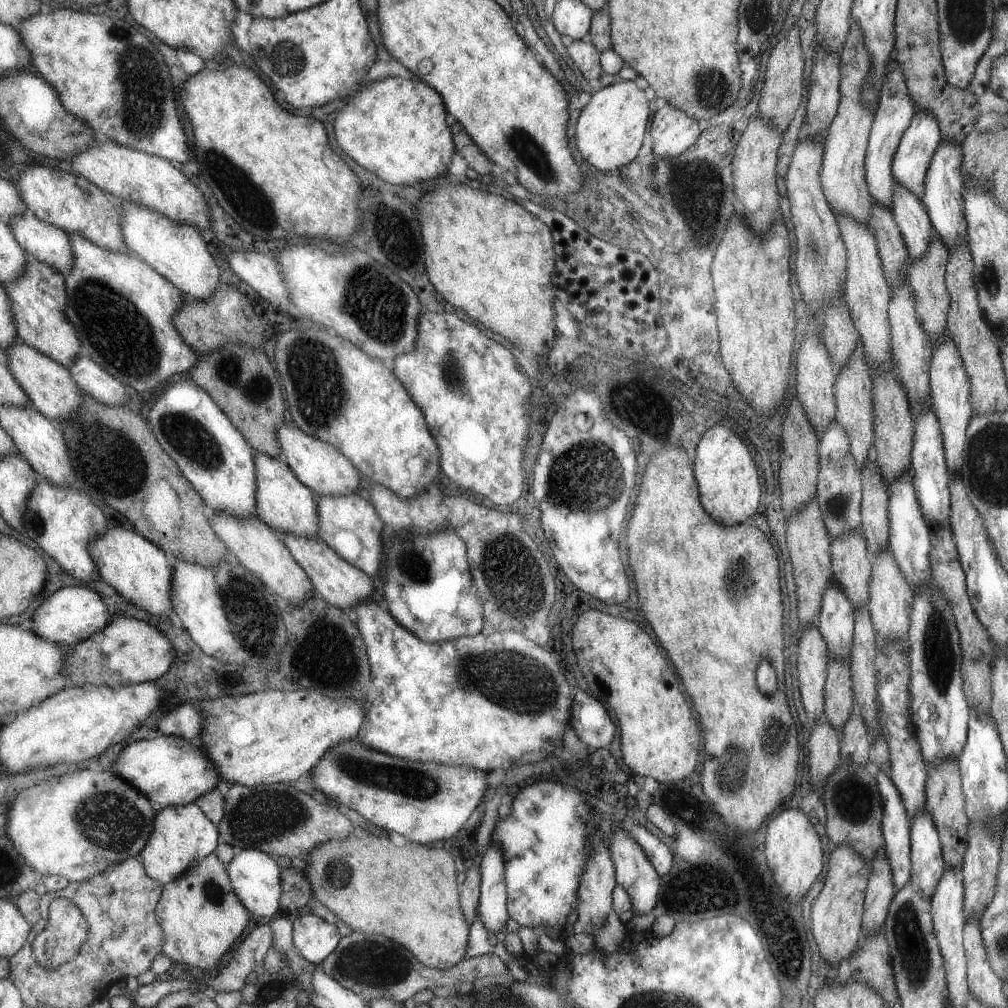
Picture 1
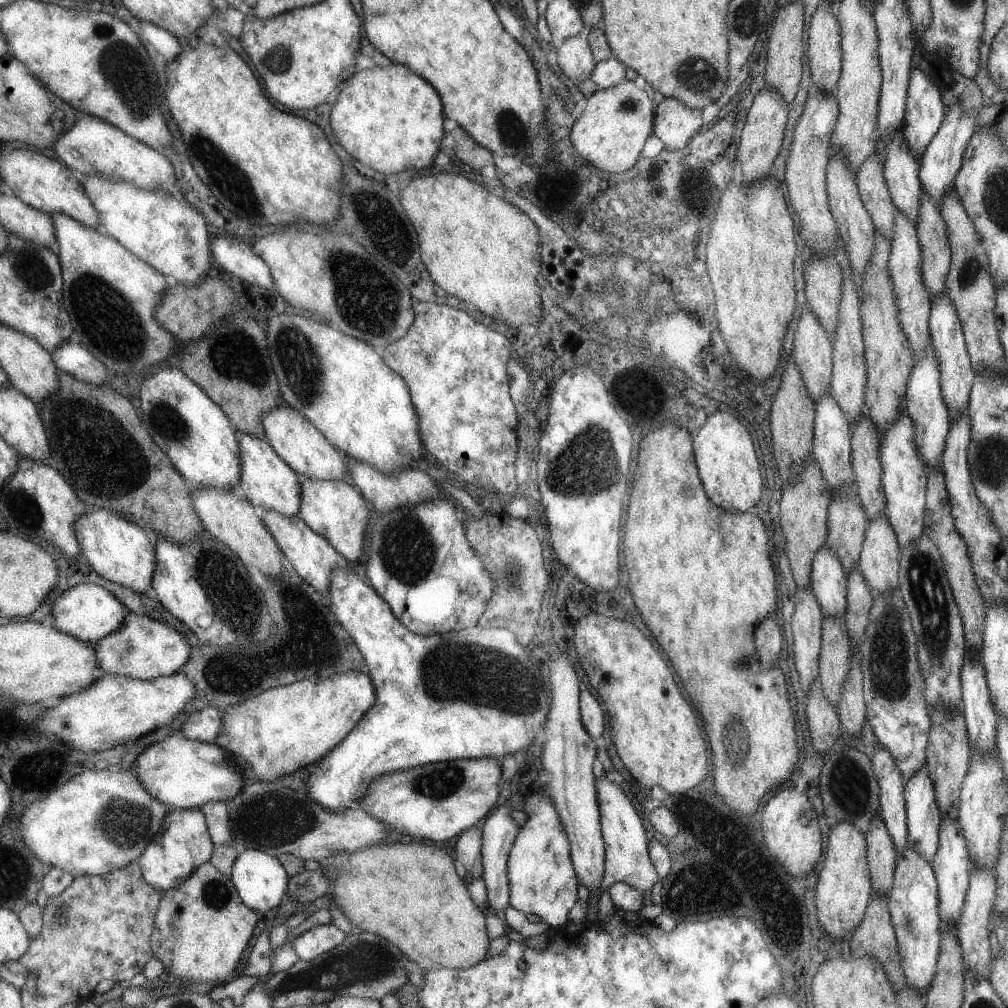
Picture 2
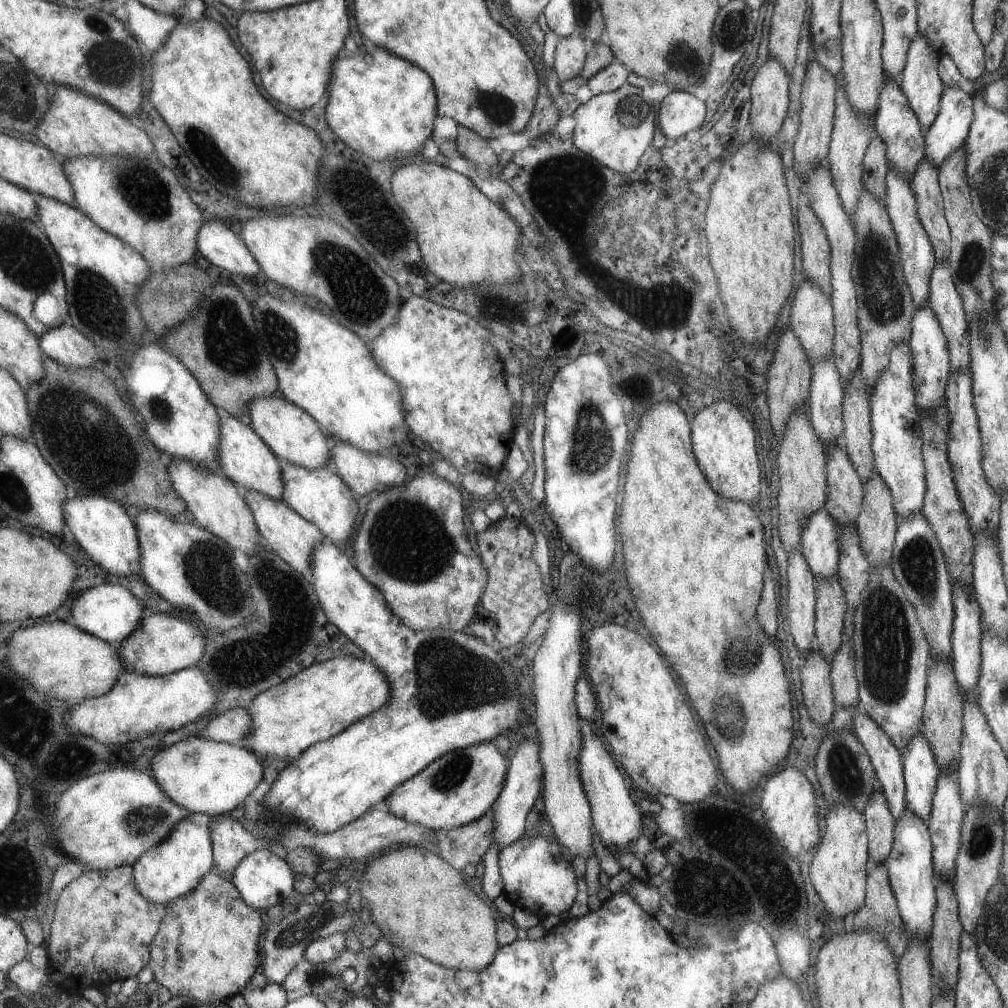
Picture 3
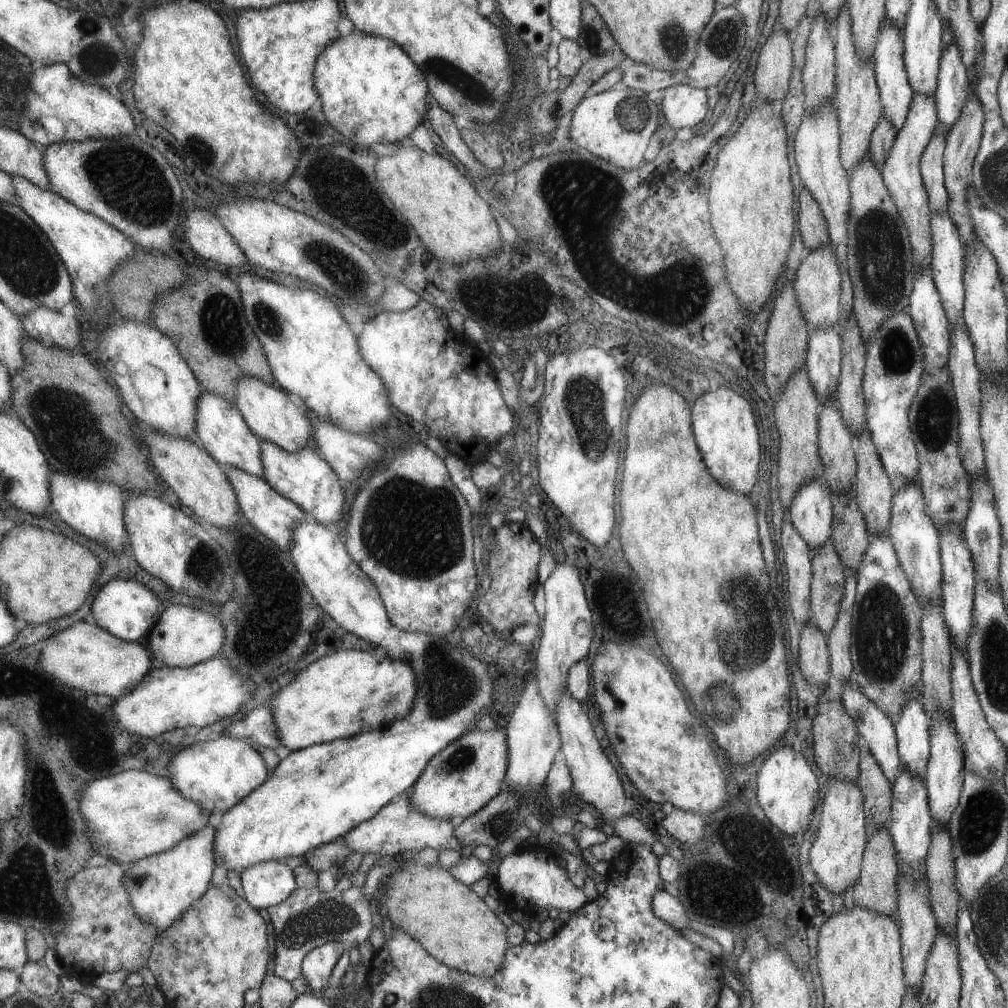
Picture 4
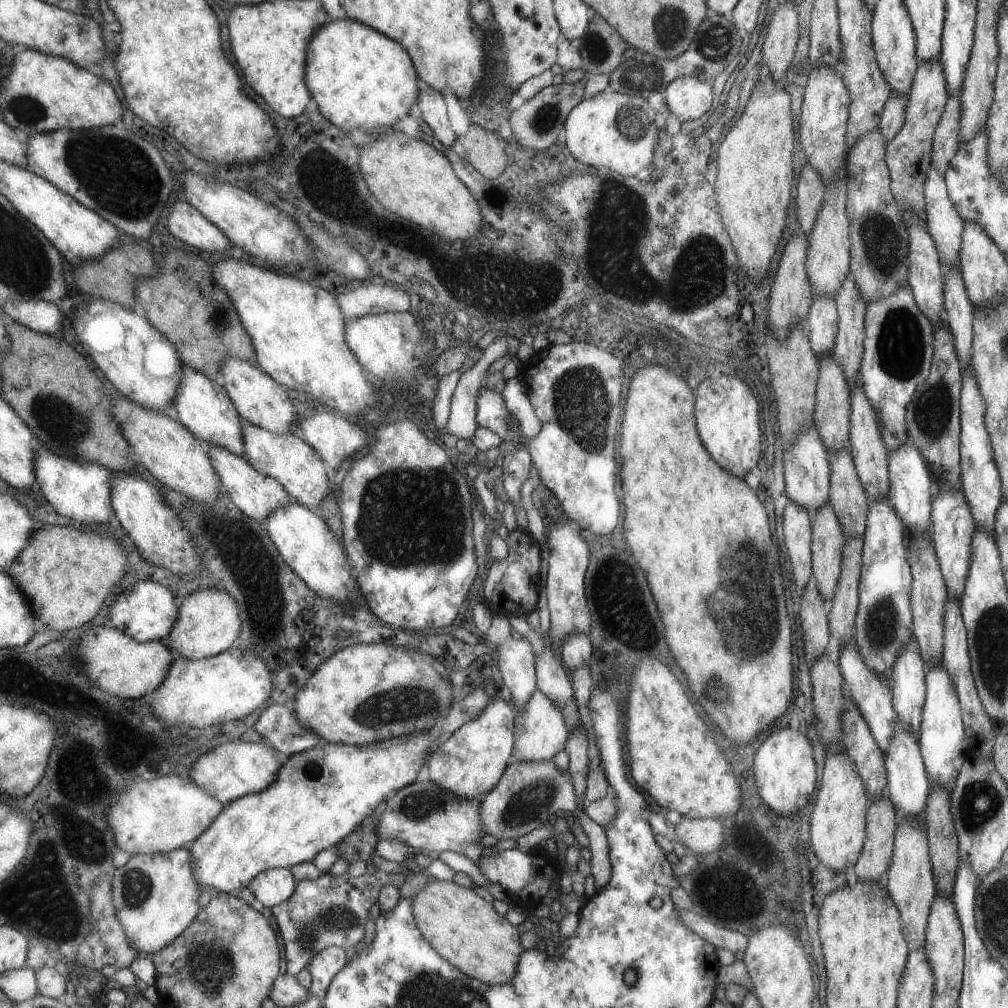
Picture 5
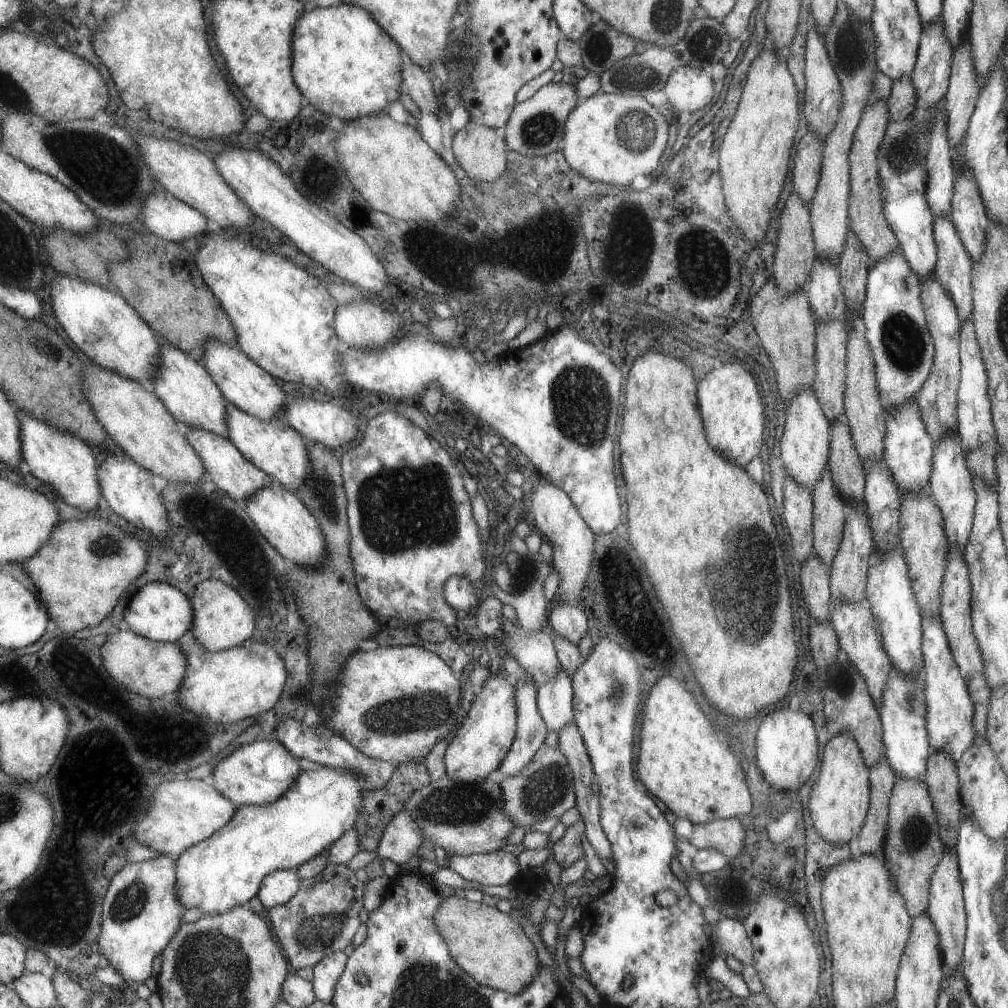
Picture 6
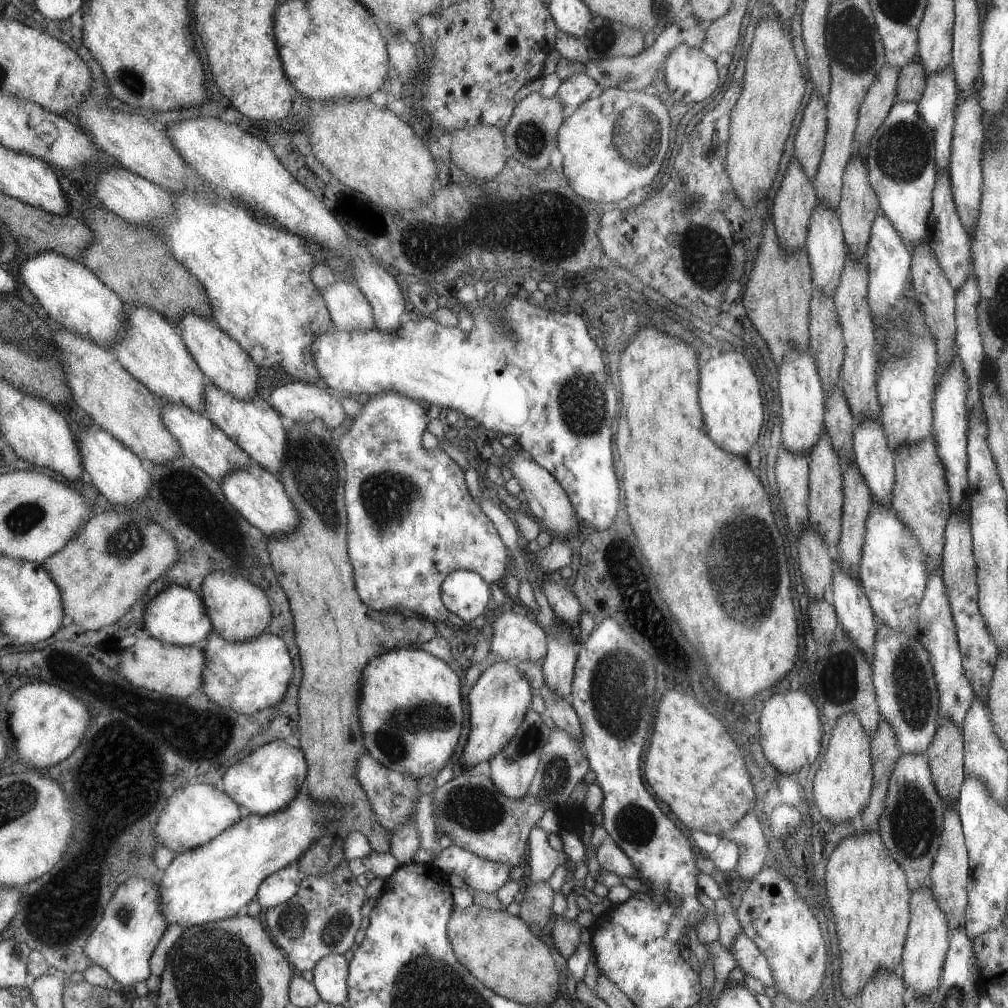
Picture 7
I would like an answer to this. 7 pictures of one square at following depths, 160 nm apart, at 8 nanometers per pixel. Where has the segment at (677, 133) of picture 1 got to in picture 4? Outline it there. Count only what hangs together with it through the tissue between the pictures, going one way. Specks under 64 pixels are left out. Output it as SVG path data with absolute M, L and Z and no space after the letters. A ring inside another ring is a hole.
M674 84L664 88L662 114L668 122L663 130L679 130L683 126L695 126L707 114L707 96L703 89Z

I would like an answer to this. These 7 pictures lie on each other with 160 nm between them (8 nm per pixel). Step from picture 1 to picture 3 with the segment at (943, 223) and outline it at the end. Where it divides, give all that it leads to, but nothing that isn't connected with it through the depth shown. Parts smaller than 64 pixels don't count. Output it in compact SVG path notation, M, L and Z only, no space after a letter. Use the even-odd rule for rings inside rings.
M954 87L944 88L936 120L923 130L924 156L937 168L964 144L973 120L973 104L972 95Z

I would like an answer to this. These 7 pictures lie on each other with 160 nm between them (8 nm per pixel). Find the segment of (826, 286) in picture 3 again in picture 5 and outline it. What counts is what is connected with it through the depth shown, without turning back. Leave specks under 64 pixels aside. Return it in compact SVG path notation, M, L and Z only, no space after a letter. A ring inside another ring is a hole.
M804 159L800 170L795 190L795 209L800 230L809 235L821 202L824 202L825 186L821 182L821 174Z

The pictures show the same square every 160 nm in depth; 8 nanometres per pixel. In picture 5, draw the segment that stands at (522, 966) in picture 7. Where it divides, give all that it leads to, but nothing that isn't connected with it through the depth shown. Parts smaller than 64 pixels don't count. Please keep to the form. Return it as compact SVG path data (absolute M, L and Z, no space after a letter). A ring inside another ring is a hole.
M427 879L425 886L410 898L413 900L416 926L441 958L485 985L511 982L524 951L519 946L517 930L503 916L499 916L491 903L453 881L435 879Z

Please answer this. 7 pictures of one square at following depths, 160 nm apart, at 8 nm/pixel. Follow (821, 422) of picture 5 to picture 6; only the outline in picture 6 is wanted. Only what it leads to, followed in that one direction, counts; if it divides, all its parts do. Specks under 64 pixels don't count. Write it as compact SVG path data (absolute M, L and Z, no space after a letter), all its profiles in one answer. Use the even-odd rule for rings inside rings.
M837 318L825 325L817 323L816 342L816 378L814 378L812 390L819 400L823 413L827 416L830 424L839 420L843 412L844 394L843 378L846 378L845 371L845 333L843 332L843 320Z

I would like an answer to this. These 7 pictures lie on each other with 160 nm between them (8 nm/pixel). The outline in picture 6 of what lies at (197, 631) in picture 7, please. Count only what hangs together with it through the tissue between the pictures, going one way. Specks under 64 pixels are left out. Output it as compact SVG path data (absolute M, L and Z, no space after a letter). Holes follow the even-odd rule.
M150 582L142 586L129 600L123 611L123 620L133 632L145 638L173 643L177 642L185 632L192 630L194 610L192 599L187 598L181 590L171 584Z

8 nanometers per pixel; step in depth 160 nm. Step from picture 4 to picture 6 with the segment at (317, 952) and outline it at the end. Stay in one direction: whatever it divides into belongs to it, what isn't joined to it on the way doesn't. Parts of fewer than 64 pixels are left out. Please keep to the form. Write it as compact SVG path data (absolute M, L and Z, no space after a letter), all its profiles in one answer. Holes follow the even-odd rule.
M337 951L317 961L317 964L313 967L313 982L317 1001L331 1002L333 989L339 982L341 973L344 972L347 960L348 957L343 951Z

